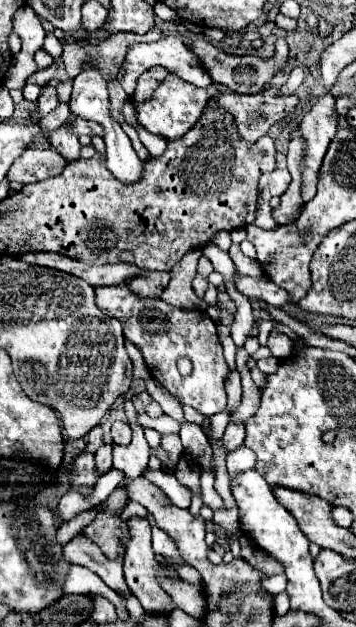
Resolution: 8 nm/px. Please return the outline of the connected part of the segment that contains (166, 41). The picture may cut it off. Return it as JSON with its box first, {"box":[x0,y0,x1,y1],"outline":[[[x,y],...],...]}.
{"box":[117,36,211,96],"outline":[[[163,36],[159,38],[157,42],[139,42],[139,44],[131,44],[129,50],[127,50],[127,56],[125,56],[125,62],[117,74],[117,82],[123,86],[123,90],[127,92],[127,96],[131,96],[135,92],[135,84],[137,84],[137,78],[147,70],[147,68],[153,68],[153,66],[165,66],[165,68],[171,68],[171,72],[175,72],[179,78],[183,78],[185,82],[191,82],[195,86],[201,86],[201,88],[207,88],[211,84],[211,78],[207,76],[207,72],[199,66],[195,54],[175,36]]]}

